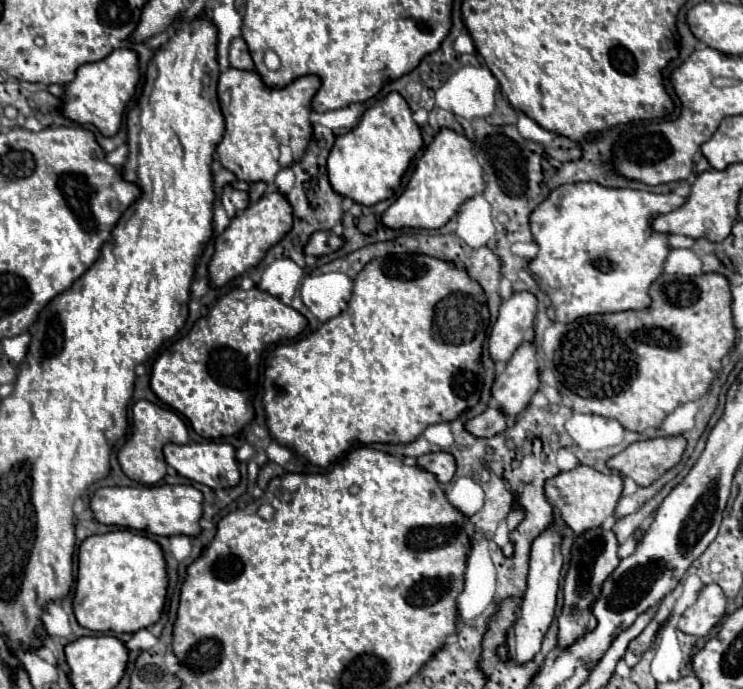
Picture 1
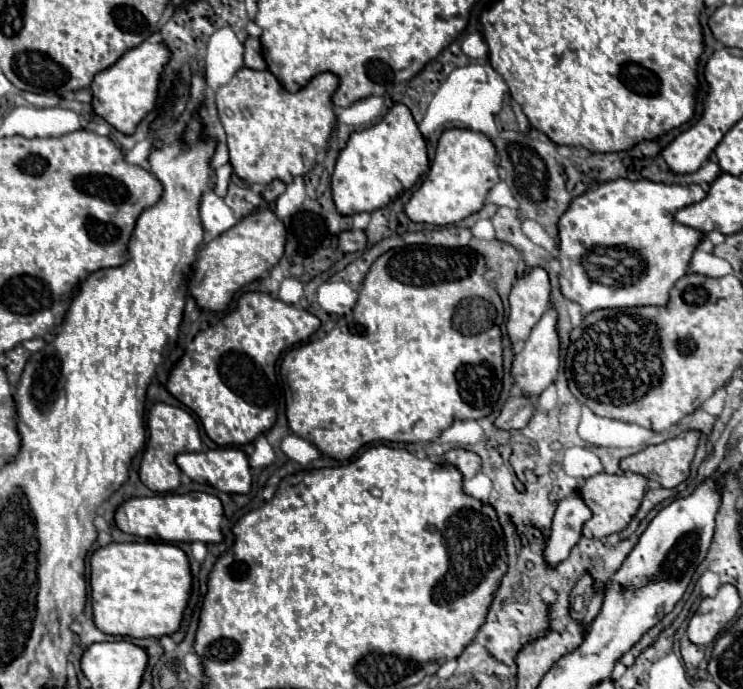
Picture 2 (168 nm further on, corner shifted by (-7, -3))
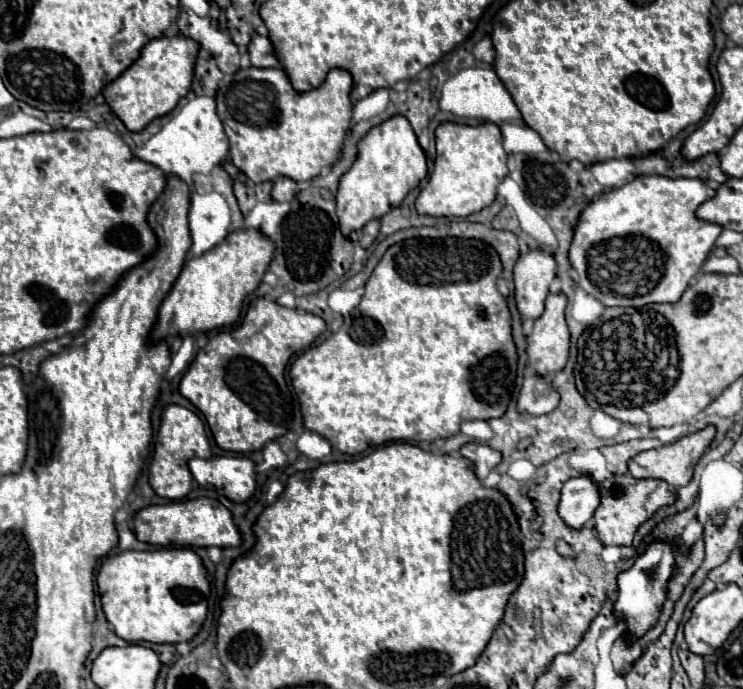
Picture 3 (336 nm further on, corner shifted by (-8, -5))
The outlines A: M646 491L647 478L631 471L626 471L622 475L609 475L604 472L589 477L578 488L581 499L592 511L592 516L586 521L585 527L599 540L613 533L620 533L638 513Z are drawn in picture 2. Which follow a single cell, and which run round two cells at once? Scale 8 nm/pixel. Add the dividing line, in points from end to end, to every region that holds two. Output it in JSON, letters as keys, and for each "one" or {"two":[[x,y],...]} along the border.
{"A":"one"}

